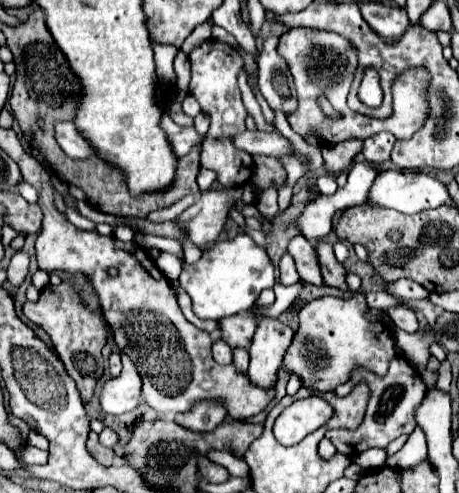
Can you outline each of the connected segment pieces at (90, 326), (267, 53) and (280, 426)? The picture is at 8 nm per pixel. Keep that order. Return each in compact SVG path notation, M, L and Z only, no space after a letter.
M62 281L60 285L48 285L42 289L40 299L36 303L26 301L24 303L24 315L44 327L44 331L50 335L52 345L56 349L56 353L60 355L60 359L66 365L68 375L76 381L80 397L84 403L90 401L90 397L94 395L94 387L98 385L102 371L104 371L104 359L102 359L102 347L106 345L108 339L108 323L104 321L104 317L100 317L98 313L90 311L82 297L76 293L76 289Z
M270 37L258 59L258 85L274 111L290 115L298 109L294 81L286 69L284 59L276 53L278 37Z
M308 397L294 401L274 423L274 437L282 445L300 443L308 433L326 425L334 410L322 397Z

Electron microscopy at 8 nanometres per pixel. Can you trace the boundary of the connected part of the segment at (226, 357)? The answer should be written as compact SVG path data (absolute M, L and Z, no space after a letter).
M214 341L212 345L212 353L214 353L214 361L220 365L230 365L232 363L232 349L224 343L224 341Z

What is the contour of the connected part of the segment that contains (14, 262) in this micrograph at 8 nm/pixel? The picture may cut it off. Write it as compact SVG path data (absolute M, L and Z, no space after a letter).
M23 250L18 251L10 261L7 269L7 280L13 286L19 287L28 274L29 264L29 255Z

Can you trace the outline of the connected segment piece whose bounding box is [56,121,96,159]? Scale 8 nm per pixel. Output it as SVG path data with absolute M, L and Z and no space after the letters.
M66 121L56 123L56 141L62 147L62 151L72 159L84 159L84 157L96 155L92 153L92 145L88 145L84 137L76 133L76 125L72 123L66 123Z

